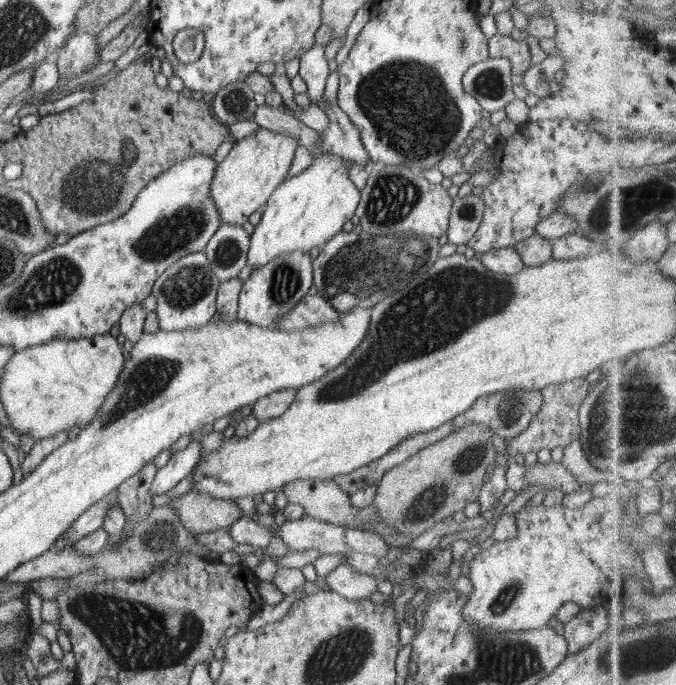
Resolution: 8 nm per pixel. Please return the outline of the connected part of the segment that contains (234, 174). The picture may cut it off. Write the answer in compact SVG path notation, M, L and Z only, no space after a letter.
M259 128L251 136L234 140L233 149L217 164L210 187L221 223L246 226L250 215L263 208L276 187L286 180L298 146L297 136L267 128Z

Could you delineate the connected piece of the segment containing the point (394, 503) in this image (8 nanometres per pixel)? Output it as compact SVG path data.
M466 423L441 441L419 450L402 464L388 470L377 484L373 508L380 515L382 523L393 525L401 534L414 539L425 530L432 529L436 521L444 520L444 517L464 509L470 501L478 500L481 485L488 480L488 473L500 460L496 444L492 443L492 430L478 423Z

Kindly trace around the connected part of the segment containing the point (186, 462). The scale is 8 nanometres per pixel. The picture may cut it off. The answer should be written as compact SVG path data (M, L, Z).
M200 435L193 438L193 441L183 451L176 451L169 461L157 470L154 480L150 485L150 492L164 494L172 490L178 482L194 471L199 464L202 453L200 452L203 440Z

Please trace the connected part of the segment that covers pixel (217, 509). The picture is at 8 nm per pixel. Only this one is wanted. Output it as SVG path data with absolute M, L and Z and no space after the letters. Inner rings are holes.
M189 492L173 498L169 506L190 532L212 532L231 526L242 518L242 511L232 500L217 499L207 493Z

